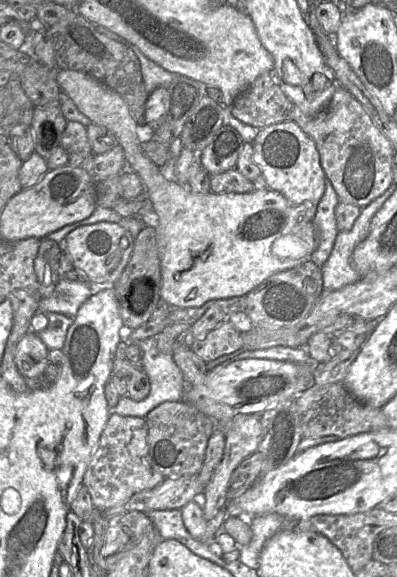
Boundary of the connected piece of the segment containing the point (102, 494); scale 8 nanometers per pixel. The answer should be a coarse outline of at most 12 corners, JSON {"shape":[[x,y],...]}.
{"shape":[[109,415],[82,481],[96,511],[165,479],[144,418]]}

